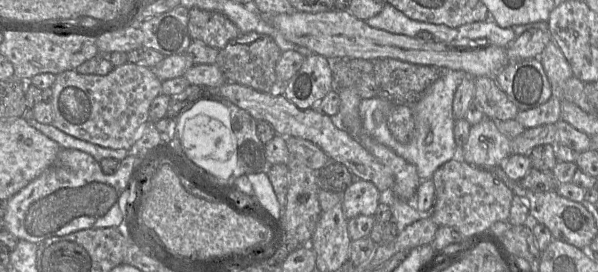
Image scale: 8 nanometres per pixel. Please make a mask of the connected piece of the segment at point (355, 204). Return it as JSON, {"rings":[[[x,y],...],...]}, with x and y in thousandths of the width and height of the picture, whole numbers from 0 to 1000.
{"rings":[[[592,658],[572,710],[572,776],[580,805],[599,790],[625,794],[637,706],[619,665]]]}

